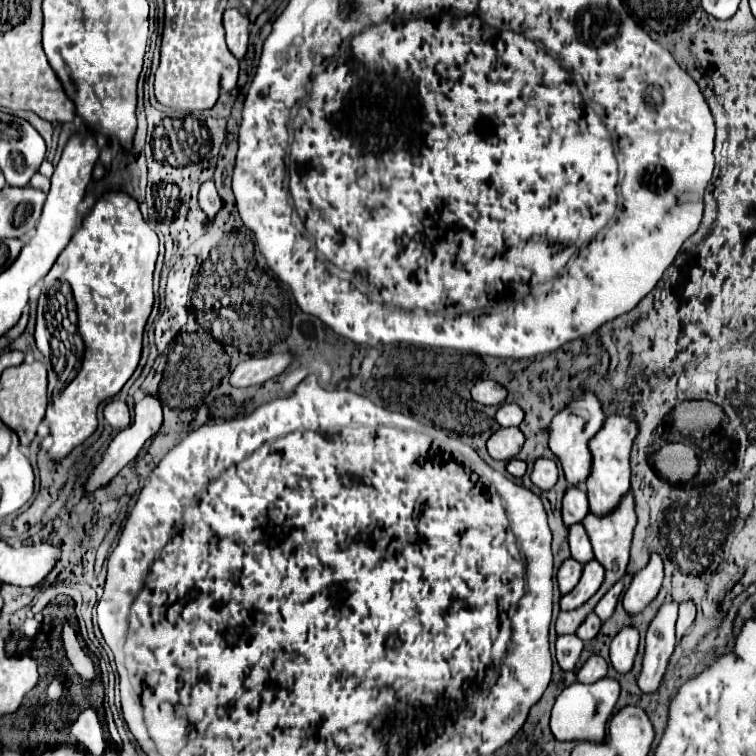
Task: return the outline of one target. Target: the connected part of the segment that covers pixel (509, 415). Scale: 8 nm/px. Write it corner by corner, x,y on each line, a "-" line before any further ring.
504,403
496,411
496,421
502,427
518,427
524,421
524,411
516,403

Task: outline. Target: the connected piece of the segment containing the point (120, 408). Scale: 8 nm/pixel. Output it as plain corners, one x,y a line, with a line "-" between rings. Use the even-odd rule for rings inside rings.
120,399
106,403
106,407
104,407
104,419
106,419
114,429
124,429
124,427
130,423
130,413
128,413
126,403
120,401

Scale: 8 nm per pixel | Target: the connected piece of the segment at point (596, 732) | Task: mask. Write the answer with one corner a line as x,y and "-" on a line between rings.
602,677
596,683
572,683
556,697
552,707
552,733
560,741
604,741
606,721
610,719
614,705
620,695
620,685
616,679

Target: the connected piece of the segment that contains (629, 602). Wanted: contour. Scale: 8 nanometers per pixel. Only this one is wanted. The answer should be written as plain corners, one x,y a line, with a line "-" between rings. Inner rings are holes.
652,553
648,563
640,571
634,573
632,583
626,589
624,601
622,601
624,609
630,615
644,611
644,607
656,597
656,593
660,591
660,585
662,585
662,577
664,577
662,569
664,569
662,557
658,553

